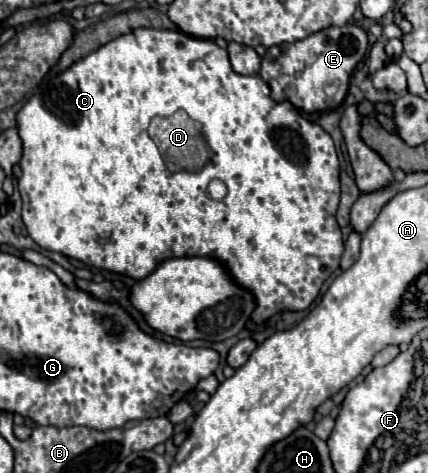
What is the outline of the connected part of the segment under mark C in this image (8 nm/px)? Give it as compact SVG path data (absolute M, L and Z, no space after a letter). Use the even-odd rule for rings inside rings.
M136 29L128 35L122 35L100 49L92 51L84 59L72 63L66 71L58 73L56 77L48 77L46 83L42 83L36 93L26 101L26 105L16 113L18 121L18 135L22 139L22 159L20 159L20 169L22 175L18 179L18 189L22 197L22 221L28 229L28 235L48 251L62 253L66 257L84 261L88 265L96 265L100 269L108 269L120 275L128 275L132 279L144 279L150 275L156 265L164 257L214 257L220 259L222 263L228 265L228 271L232 273L234 281L246 289L252 289L256 297L256 311L252 313L252 319L256 323L266 321L278 311L288 311L288 309L306 309L314 297L318 295L322 283L326 277L330 277L338 265L340 265L340 255L342 255L342 233L340 227L336 225L336 209L340 203L340 179L338 179L338 155L334 149L332 137L316 123L310 123L304 119L288 101L276 103L270 97L268 85L258 77L246 77L238 75L230 61L228 61L228 51L218 47L214 41L208 39L196 39L190 37L182 31L164 31L164 29ZM178 109L184 109L194 121L202 125L202 137L212 149L212 159L206 163L200 171L168 171L164 165L162 155L158 153L156 143L148 137L148 125L152 117L170 117ZM220 179L228 193L224 199L214 201L206 195L206 187L210 181Z

